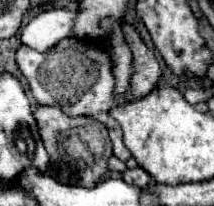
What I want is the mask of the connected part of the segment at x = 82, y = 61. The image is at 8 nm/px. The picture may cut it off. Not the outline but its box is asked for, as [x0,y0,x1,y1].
[17,37,131,161]

